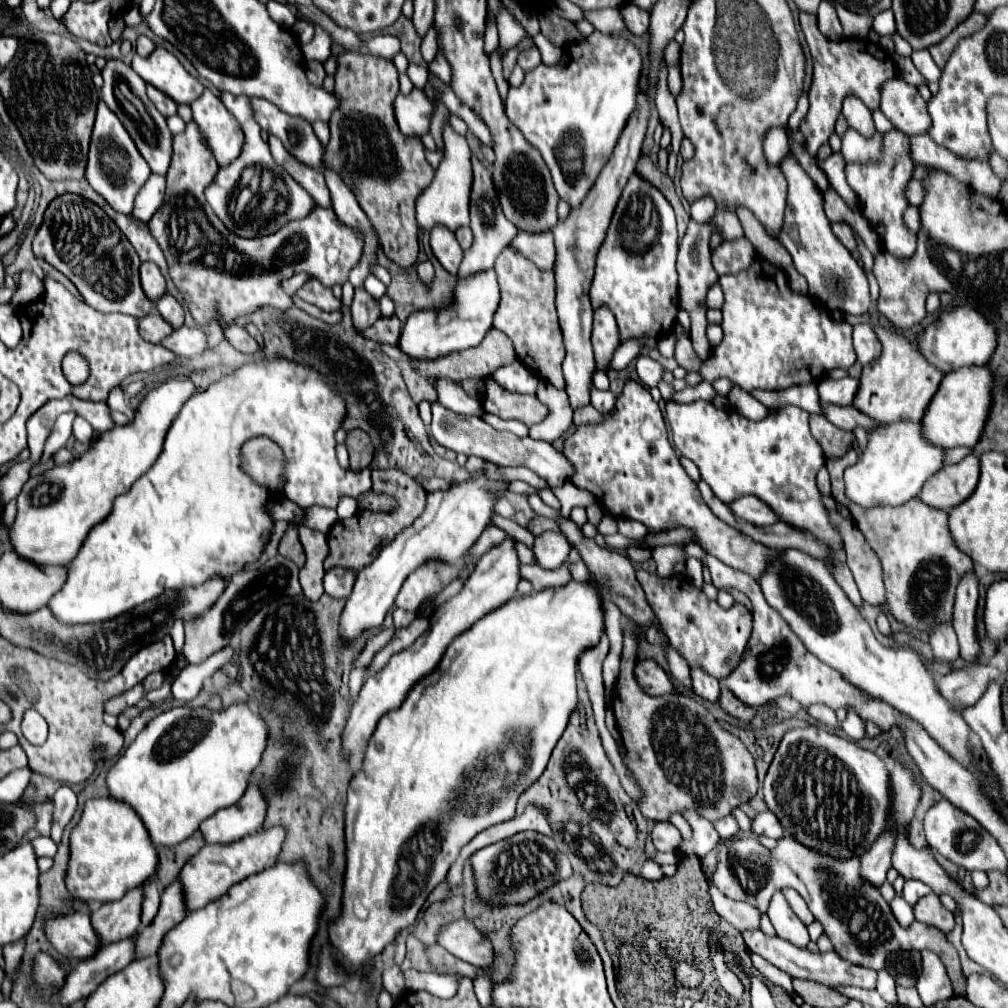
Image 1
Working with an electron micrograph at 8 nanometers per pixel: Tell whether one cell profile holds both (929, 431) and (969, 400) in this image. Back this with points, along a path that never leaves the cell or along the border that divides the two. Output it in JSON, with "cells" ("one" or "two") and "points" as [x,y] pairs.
{"cells":"one","points":[[949,410]]}

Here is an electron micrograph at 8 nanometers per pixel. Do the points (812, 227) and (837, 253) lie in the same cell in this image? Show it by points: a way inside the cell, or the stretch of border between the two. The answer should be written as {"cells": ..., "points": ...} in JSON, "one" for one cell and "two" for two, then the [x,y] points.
{"cells":"one","points":[[828,259]]}

